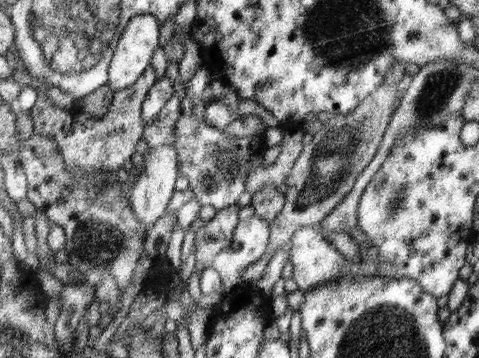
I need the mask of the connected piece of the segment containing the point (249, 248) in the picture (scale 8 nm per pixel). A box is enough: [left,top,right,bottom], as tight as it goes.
[212,215,270,296]

